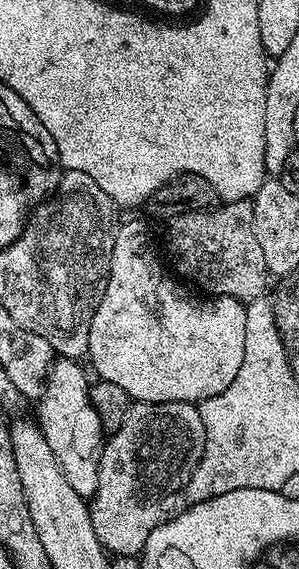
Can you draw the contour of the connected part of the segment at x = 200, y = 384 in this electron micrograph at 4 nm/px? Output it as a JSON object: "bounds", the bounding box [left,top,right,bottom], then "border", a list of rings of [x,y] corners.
{"bounds":[87,220,247,404],"border":[[[128,220],[119,225],[116,229],[116,241],[114,242],[114,254],[110,262],[110,274],[108,275],[108,285],[102,294],[102,302],[98,302],[98,310],[94,310],[94,318],[90,322],[90,338],[88,339],[87,359],[92,361],[97,367],[100,379],[106,382],[115,382],[126,390],[126,394],[133,401],[141,404],[157,404],[158,402],[178,402],[186,400],[189,402],[199,402],[222,394],[230,382],[238,375],[238,369],[242,367],[242,354],[246,354],[246,314],[247,307],[241,301],[225,296],[209,296],[197,294],[191,287],[185,286],[169,269],[165,261],[156,253],[156,248],[152,245],[152,236],[148,233],[148,228],[140,220]]]}

